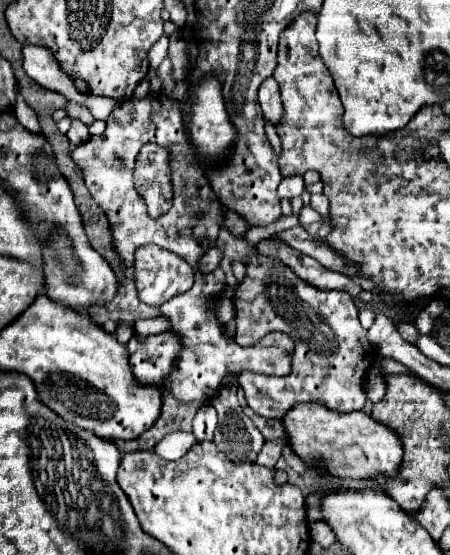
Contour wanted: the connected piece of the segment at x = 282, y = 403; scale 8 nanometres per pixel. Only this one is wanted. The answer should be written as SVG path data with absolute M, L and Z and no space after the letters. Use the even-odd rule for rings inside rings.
M251 255L247 257L247 273L241 285L235 291L235 321L237 321L237 333L235 341L243 345L243 339L251 339L251 333L269 333L271 331L281 331L289 335L295 343L295 353L293 353L293 365L291 373L287 377L269 377L269 375L259 375L251 371L243 371L239 375L239 385L245 391L249 407L267 419L283 419L287 411L291 411L297 403L323 403L325 407L339 411L339 413L351 413L351 411L361 411L367 399L365 393L365 377L369 367L373 365L377 351L367 339L367 331L361 327L357 319L357 307L345 291L321 291L311 287L309 283L303 283L289 267L285 267L279 261L267 259L265 255Z

